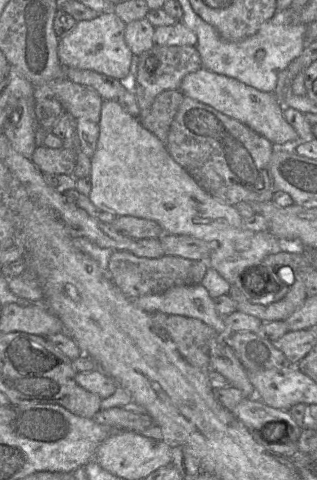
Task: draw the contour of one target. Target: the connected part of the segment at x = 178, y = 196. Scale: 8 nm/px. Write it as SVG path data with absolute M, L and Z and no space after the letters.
M104 100L101 107L99 137L91 157L91 202L100 209L117 216L135 216L157 222L164 233L189 235L210 244L212 252L208 266L214 268L230 285L248 266L259 264L267 255L287 249L292 241L280 241L269 231L252 231L242 227L243 217L234 205L226 204L205 191L194 178L179 165L157 136L147 130L139 119L127 113L117 100Z

